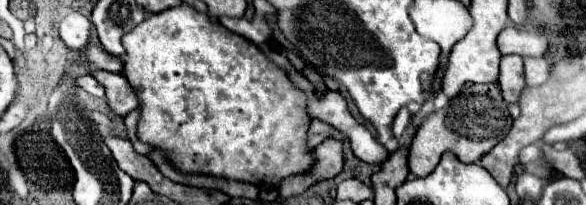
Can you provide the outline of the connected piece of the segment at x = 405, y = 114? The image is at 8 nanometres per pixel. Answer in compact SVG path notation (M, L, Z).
M402 108L402 110L398 112L398 116L396 116L394 124L392 124L392 130L394 130L394 136L396 136L398 140L402 138L402 132L404 132L404 128L408 126L408 122L410 122L410 112L408 112L408 108Z

